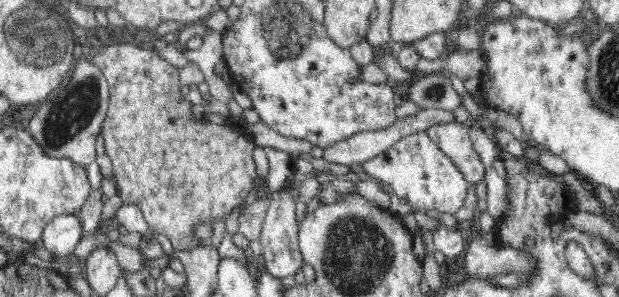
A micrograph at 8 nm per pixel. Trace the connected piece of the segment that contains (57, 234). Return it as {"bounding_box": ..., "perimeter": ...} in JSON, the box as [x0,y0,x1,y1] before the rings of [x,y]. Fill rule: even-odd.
{"bounding_box":[43,214,83,258],"perimeter":[[[78,214],[56,216],[43,228],[43,244],[55,258],[73,254],[81,238],[83,238],[83,229]]]}

